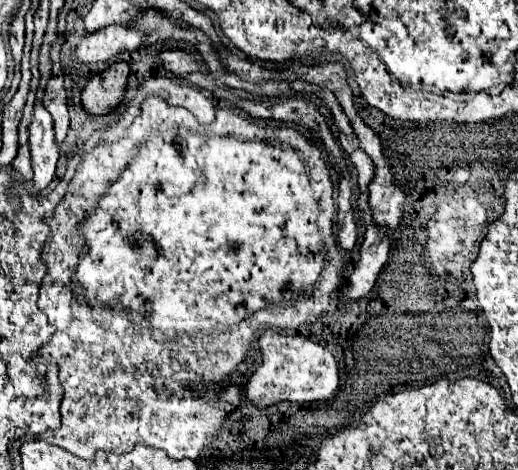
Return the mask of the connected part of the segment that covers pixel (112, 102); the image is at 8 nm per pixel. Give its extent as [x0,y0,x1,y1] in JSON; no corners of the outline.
[82,61,130,115]

